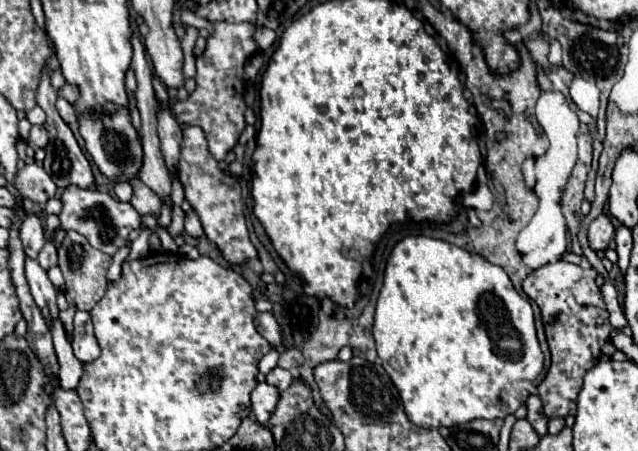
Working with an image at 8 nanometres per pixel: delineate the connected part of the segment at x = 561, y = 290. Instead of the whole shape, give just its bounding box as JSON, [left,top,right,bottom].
[522,260,612,418]

